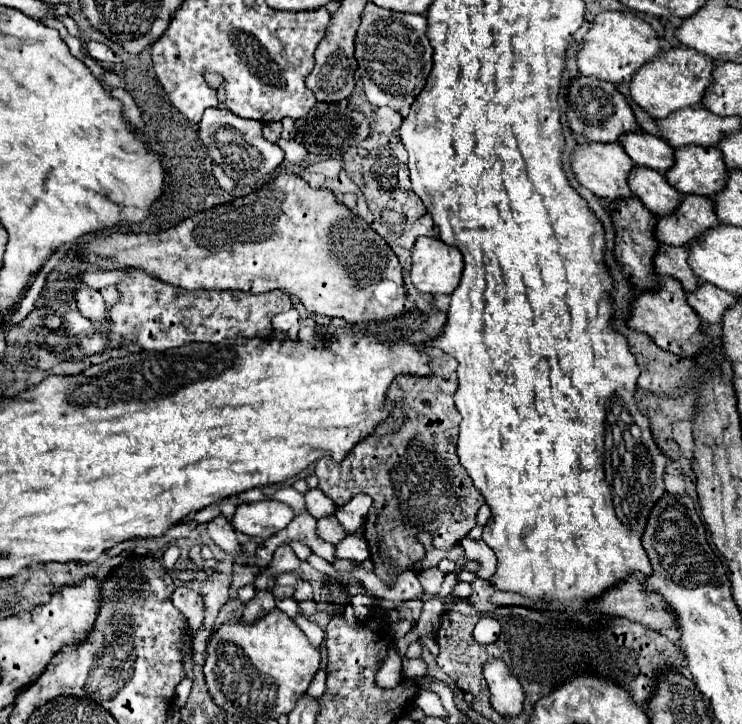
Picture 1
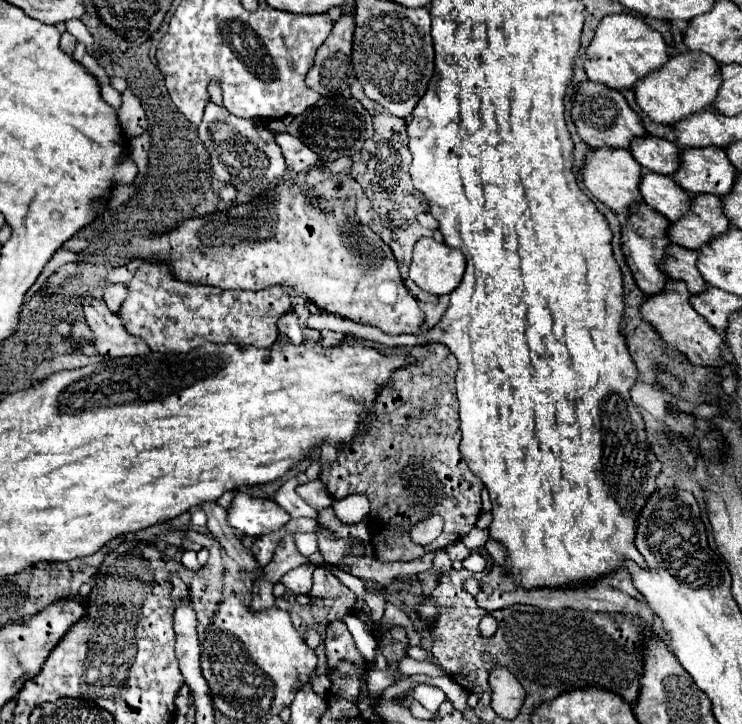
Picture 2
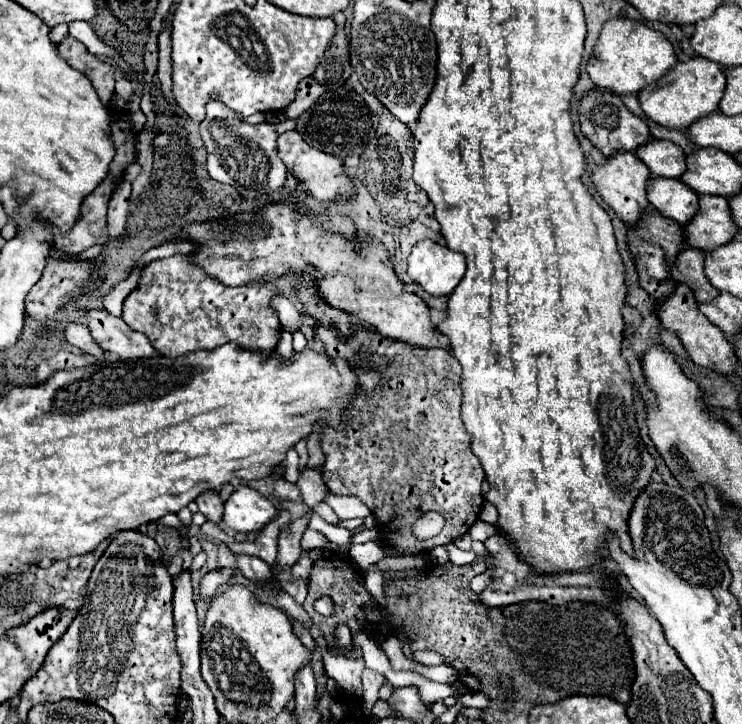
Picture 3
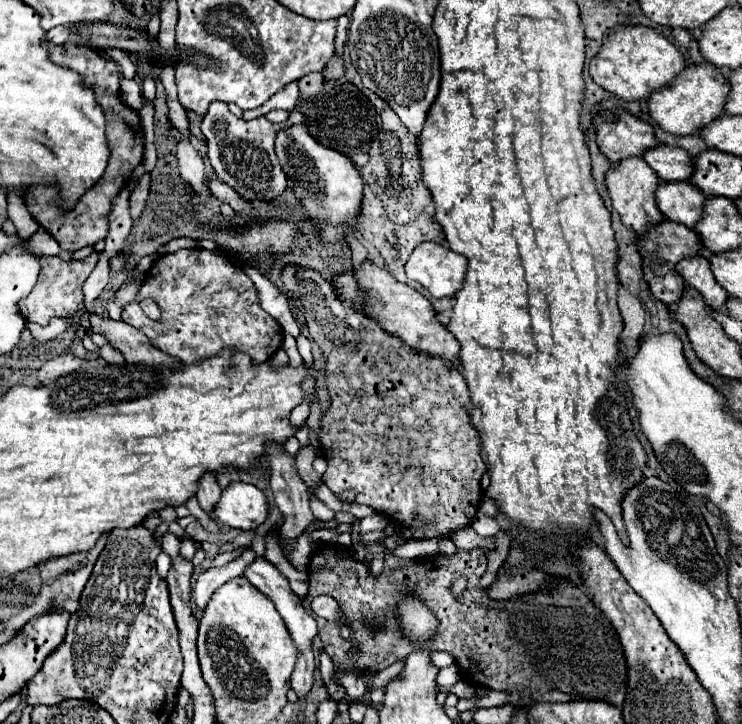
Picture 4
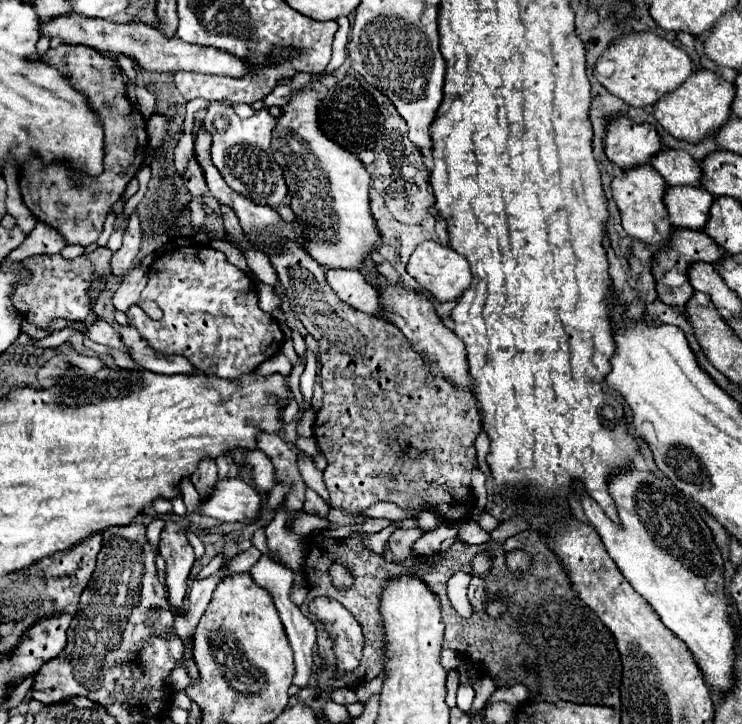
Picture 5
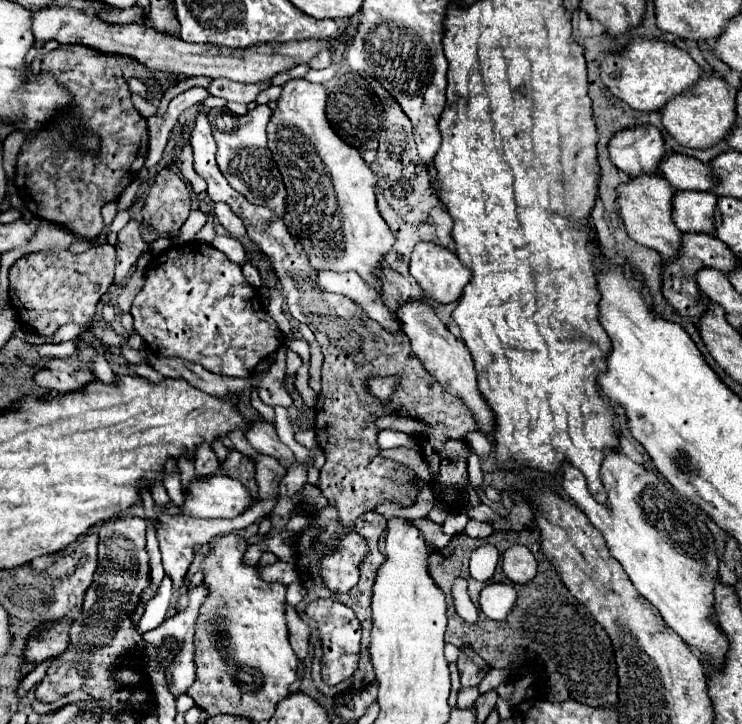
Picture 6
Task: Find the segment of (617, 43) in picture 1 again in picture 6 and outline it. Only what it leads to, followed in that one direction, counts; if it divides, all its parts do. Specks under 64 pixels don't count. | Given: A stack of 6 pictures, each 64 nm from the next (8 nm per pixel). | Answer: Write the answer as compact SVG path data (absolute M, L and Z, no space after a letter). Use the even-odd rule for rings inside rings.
M636 38L618 56L606 56L600 66L600 78L610 92L624 100L630 108L642 112L658 112L674 96L690 92L702 78L700 66L690 58L688 52L662 40Z

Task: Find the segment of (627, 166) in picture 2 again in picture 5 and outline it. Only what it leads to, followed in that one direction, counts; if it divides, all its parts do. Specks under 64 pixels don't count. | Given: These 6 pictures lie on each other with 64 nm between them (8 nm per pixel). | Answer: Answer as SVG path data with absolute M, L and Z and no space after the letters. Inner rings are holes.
M648 164L644 168L632 168L632 172L624 172L622 178L612 180L614 202L620 210L622 226L630 238L652 244L656 248L668 246L668 242L674 234L674 226L670 224L670 216L668 216L666 204L664 204L666 188L668 188L666 180Z

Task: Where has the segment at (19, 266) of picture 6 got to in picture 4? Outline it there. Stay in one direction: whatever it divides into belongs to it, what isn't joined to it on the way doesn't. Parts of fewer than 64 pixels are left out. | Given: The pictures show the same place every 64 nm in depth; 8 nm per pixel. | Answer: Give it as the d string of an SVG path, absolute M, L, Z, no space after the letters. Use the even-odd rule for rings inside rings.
M92 252L84 260L70 260L70 262L64 262L58 256L38 256L38 262L40 262L38 282L34 284L32 292L18 302L18 310L22 312L22 316L30 322L36 322L36 324L48 324L52 316L70 318L70 316L80 314L84 310L82 284L94 270L98 258L100 258L100 252Z

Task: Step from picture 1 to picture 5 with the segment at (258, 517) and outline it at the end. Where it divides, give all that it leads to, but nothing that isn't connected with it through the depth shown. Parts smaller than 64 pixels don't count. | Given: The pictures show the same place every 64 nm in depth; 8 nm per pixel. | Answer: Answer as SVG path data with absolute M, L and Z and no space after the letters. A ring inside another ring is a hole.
M224 478L216 482L216 488L206 496L206 500L200 500L198 512L210 518L216 518L220 522L252 522L258 518L260 506L262 506L262 496L254 486L238 478Z

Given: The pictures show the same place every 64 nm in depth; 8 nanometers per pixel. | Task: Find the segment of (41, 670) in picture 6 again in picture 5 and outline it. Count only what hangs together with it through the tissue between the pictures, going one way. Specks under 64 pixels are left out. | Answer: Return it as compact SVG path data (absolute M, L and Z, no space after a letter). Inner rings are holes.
M28 676L28 678L24 678L24 680L12 690L10 700L8 700L8 706L10 706L10 708L16 708L16 706L28 696L28 692L30 692L30 688L32 688L32 682L34 682L34 676Z

